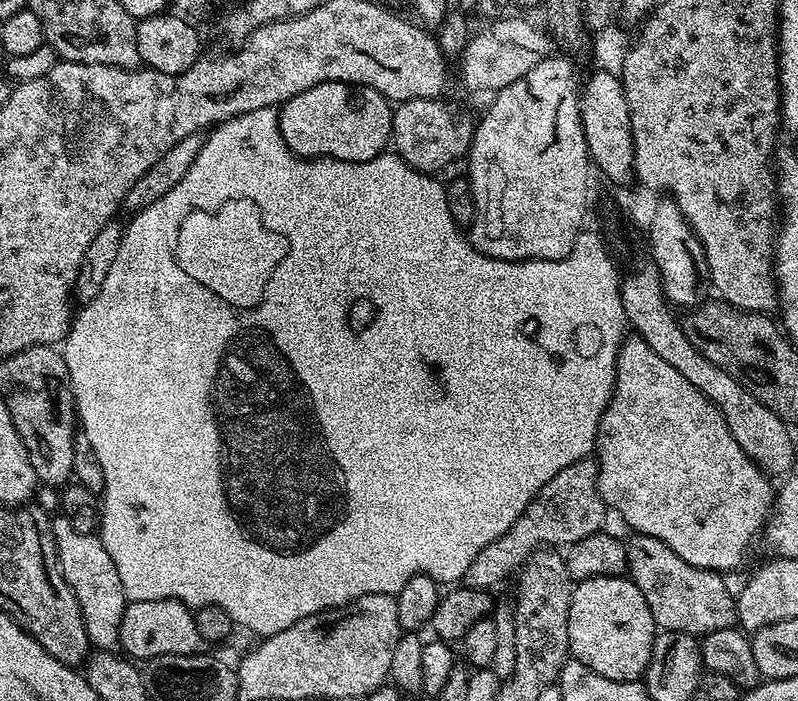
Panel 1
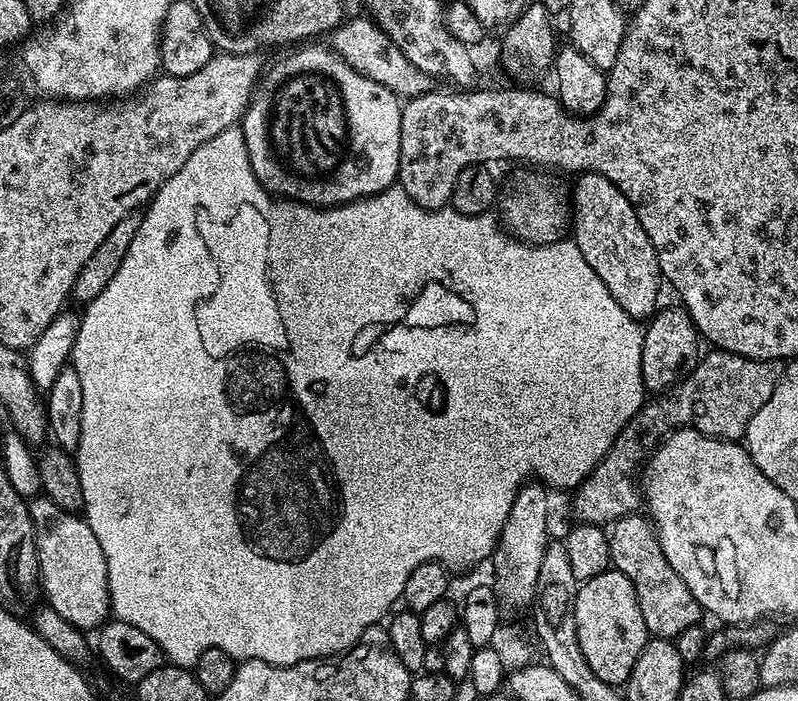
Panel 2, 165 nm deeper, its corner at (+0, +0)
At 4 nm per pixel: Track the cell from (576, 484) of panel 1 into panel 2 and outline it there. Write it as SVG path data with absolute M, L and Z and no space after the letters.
M720 350L709 351L701 355L671 391L649 399L638 414L630 418L618 438L614 438L614 446L610 446L594 470L575 489L577 521L608 526L618 518L633 515L639 509L636 507L642 504L638 469L669 430L693 424L698 431L709 436L734 441L743 437L752 412L779 383L777 373L780 373L780 368L777 364L753 364L736 359L736 356L724 356Z

